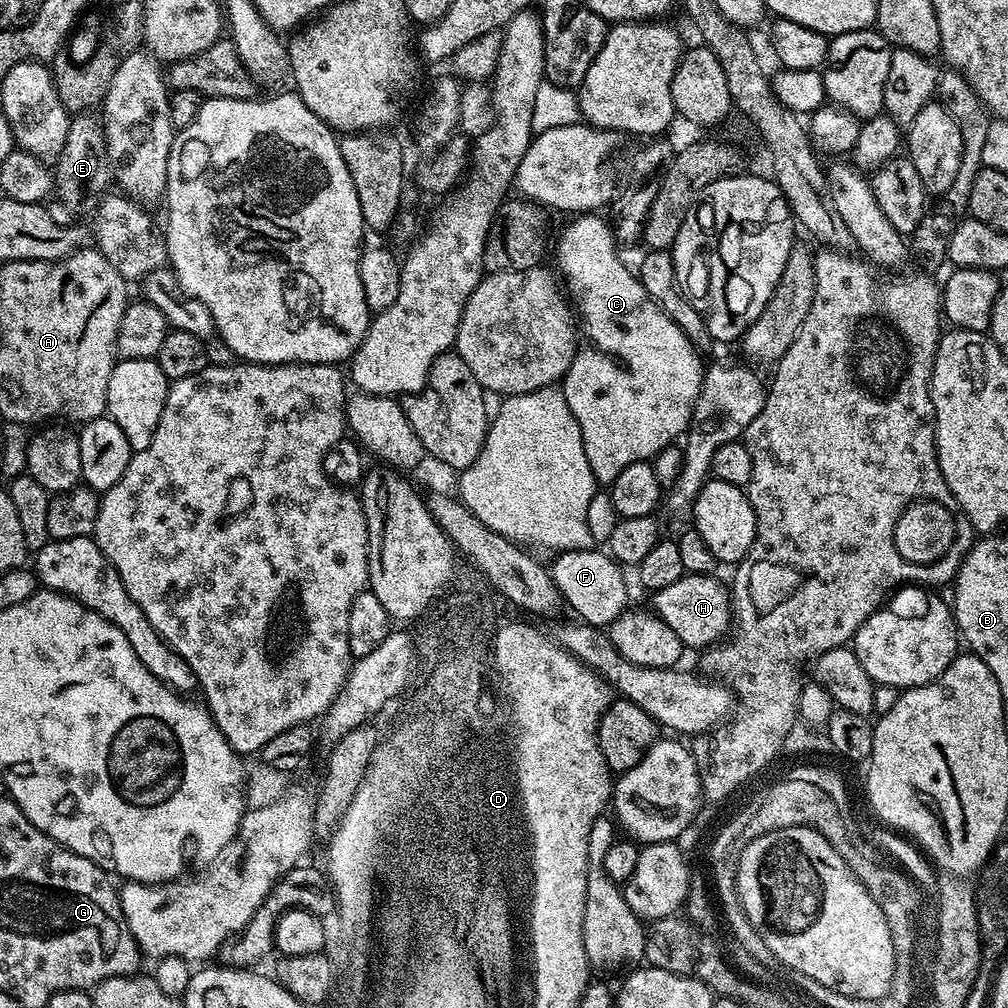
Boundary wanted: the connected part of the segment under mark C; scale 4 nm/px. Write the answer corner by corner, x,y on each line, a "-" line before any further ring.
580,214
573,220
576,221
560,236
560,266
576,295
574,302
582,317
582,336
585,341
588,339
588,345
585,343
577,351
562,379
562,391
566,406
570,406
582,430
586,462
590,462
596,483
608,486
626,466
639,460
651,461
663,448
687,433
706,368
703,363
700,365
701,353
696,345
649,298
640,285
639,275
620,261
609,221
605,217
604,221
600,214

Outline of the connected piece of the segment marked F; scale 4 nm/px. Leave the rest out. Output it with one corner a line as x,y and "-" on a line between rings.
598,548
576,549
574,551
559,553
555,559
554,566
551,565
550,568
552,580
555,582
556,588
559,590
565,603
567,605
568,603
570,604
571,608
579,615
577,616
579,619
590,625
604,628
610,626
621,612
627,609
630,601
628,601
626,580
622,574
624,570
621,565
612,559
609,553
602,550
600,552

